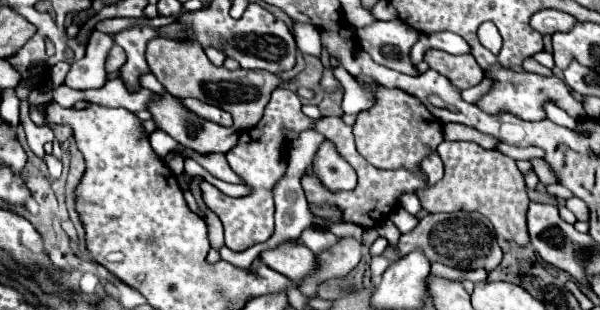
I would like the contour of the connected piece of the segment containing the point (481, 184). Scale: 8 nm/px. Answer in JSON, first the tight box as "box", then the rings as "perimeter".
{"box":[416,140,530,246],"perimeter":[[[444,140],[438,146],[438,154],[444,162],[444,178],[434,186],[416,190],[422,208],[428,212],[480,212],[490,220],[498,236],[512,240],[518,246],[526,246],[530,242],[526,232],[526,208],[530,198],[526,196],[524,176],[516,168],[516,160],[498,150],[486,150],[474,142]]]}

